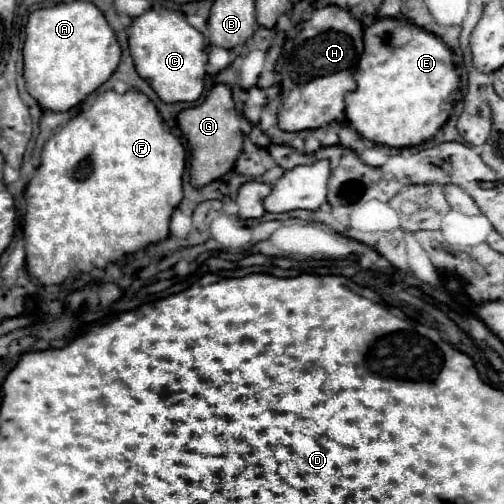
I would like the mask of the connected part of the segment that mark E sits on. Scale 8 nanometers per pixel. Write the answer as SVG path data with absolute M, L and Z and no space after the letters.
M378 18L364 30L364 52L354 78L358 88L346 96L348 122L366 140L392 148L418 146L432 138L448 120L460 84L452 50L432 32L402 18Z

